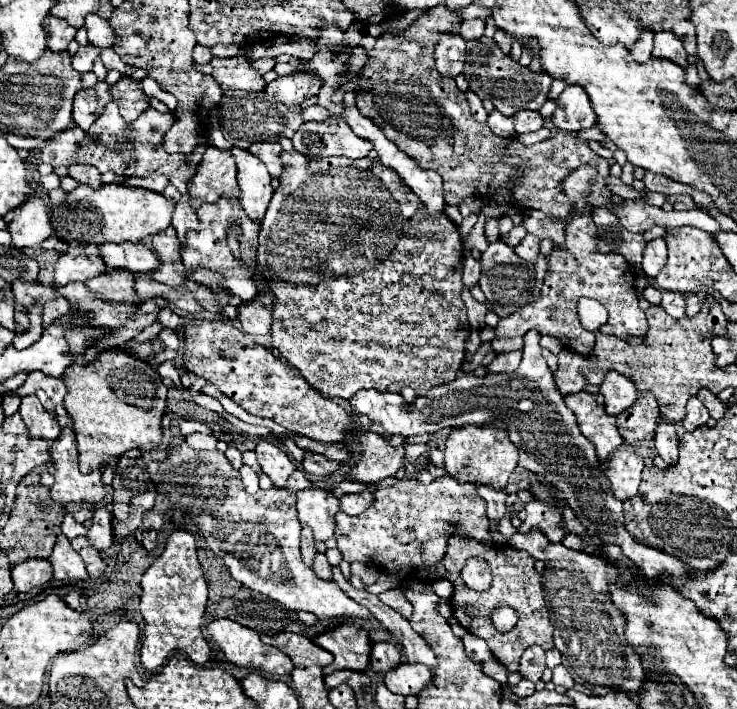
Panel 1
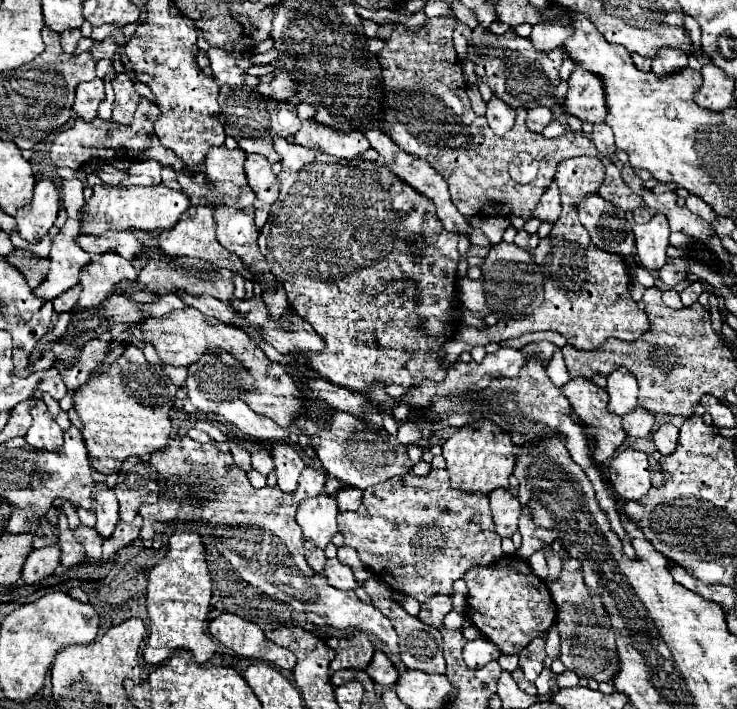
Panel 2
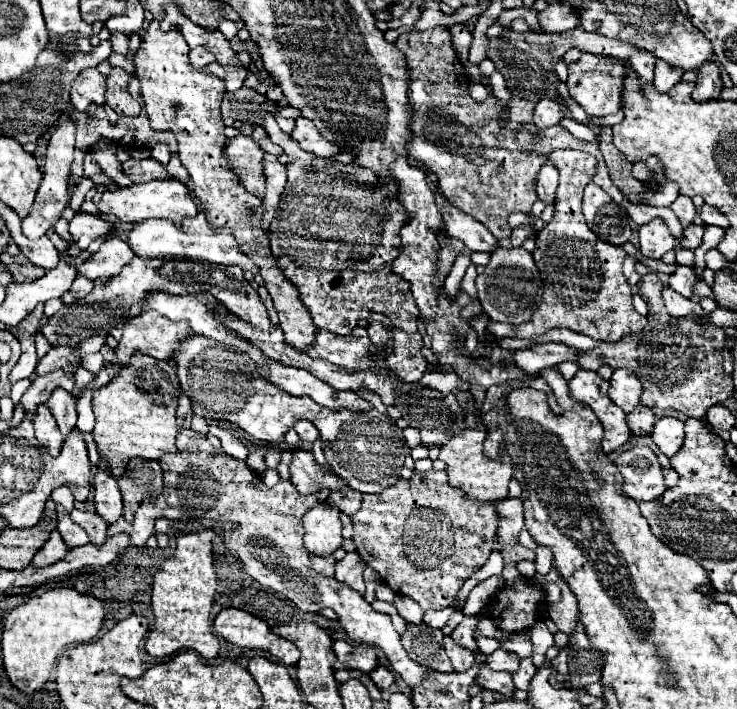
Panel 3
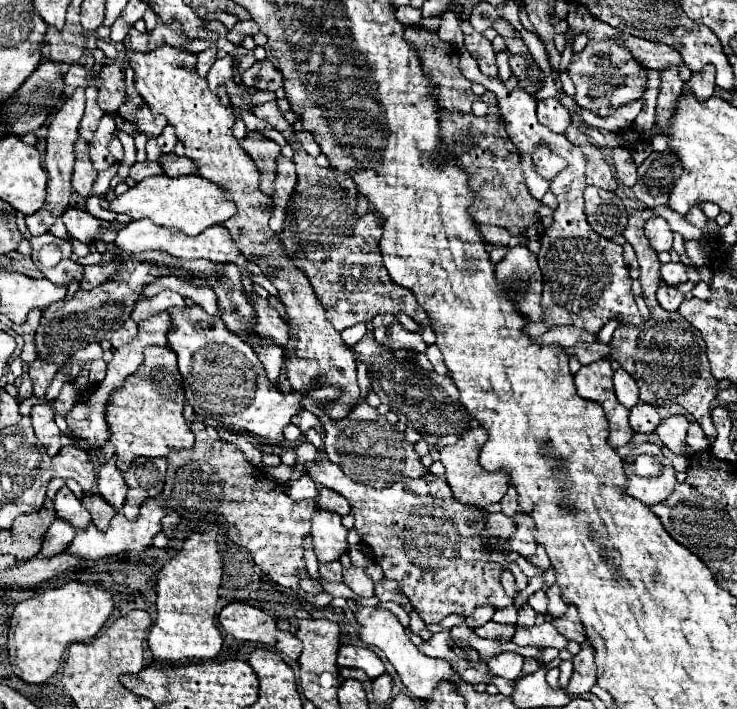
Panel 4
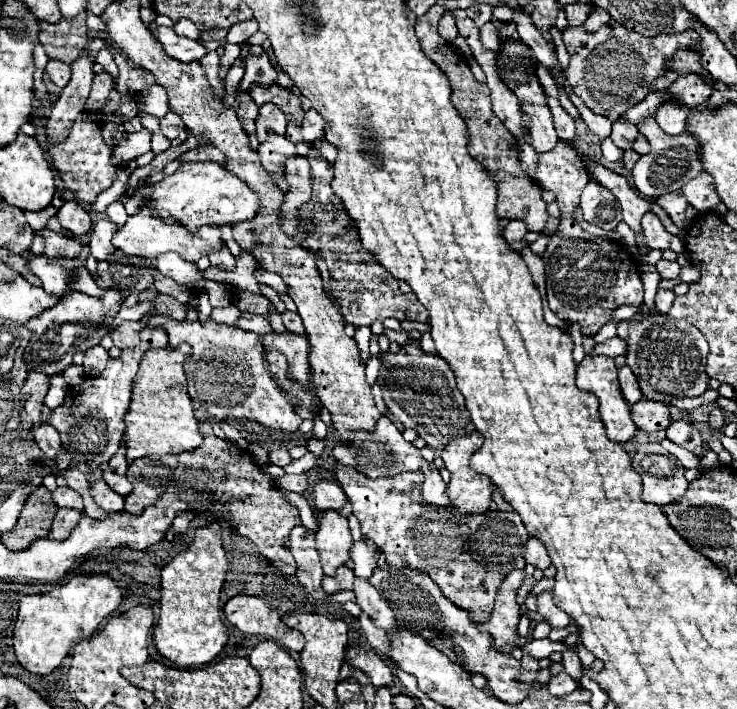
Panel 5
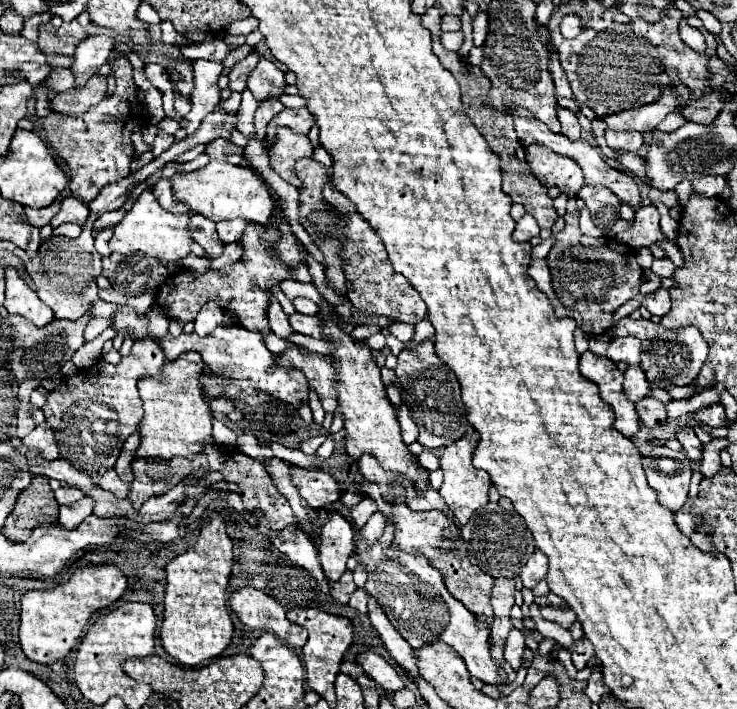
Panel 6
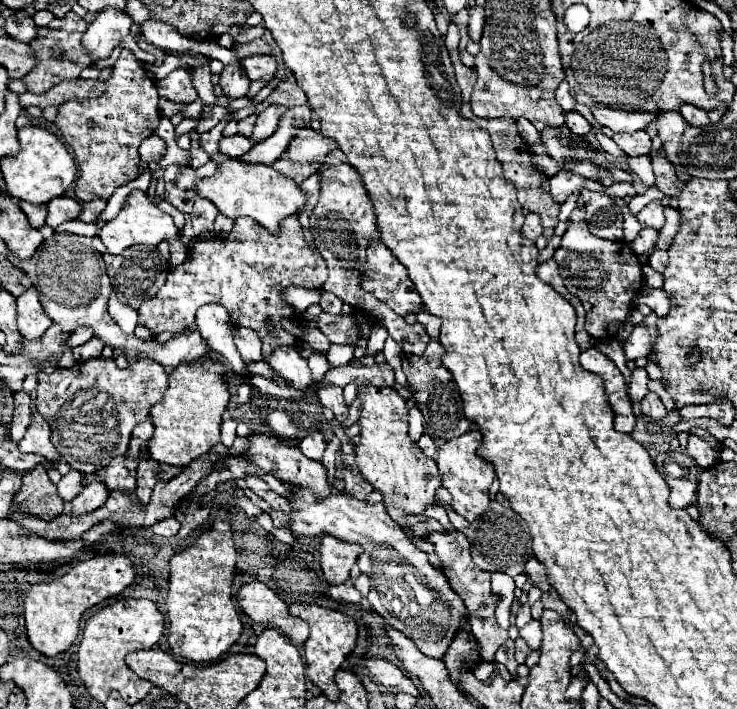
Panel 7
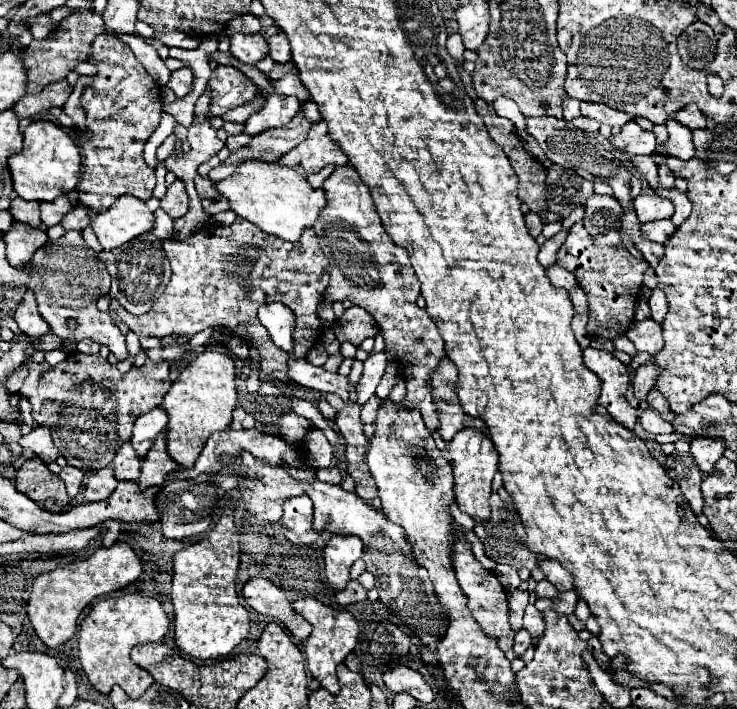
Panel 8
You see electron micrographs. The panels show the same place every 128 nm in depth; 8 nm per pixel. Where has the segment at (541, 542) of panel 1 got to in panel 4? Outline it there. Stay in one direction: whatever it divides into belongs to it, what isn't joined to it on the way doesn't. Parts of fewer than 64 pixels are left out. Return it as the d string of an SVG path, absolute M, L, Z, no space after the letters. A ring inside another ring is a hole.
M560 616L560 618L554 618L552 624L568 640L574 640L574 642L582 644L584 638L586 638L584 636L584 626L580 624L580 618L578 616Z

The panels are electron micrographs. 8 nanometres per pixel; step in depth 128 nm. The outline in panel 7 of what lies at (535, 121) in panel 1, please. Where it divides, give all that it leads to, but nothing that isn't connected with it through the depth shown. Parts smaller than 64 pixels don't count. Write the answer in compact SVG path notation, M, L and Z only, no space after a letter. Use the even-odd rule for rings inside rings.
M566 112L564 116L566 116L566 126L574 136L586 136L592 130L588 120L584 116L580 116L578 112Z

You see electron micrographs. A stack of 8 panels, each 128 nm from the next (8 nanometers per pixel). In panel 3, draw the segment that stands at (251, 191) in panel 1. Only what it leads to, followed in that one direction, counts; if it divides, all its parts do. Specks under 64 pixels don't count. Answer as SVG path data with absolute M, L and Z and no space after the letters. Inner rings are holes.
M266 154L262 158L264 162L264 176L266 176L266 196L262 198L262 206L264 206L264 216L260 220L260 226L264 230L268 230L268 224L272 222L278 202L280 202L280 194L286 186L286 166L282 166L278 162L276 156Z

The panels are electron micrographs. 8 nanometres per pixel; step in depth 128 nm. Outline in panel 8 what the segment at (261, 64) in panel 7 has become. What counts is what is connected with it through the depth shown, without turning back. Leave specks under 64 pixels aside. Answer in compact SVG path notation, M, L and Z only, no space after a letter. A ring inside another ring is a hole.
M234 34L232 36L232 46L230 52L234 54L234 58L238 58L240 62L246 64L256 64L258 60L262 60L268 54L268 44L260 34L252 34L252 36L244 36L244 34Z

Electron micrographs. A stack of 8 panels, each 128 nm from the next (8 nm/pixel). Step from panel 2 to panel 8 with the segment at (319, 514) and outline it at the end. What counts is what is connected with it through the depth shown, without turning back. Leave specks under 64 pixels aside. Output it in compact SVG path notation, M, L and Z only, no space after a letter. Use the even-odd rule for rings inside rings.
M332 536L324 548L326 578L334 590L346 588L350 580L350 566L364 552L364 544L356 536Z

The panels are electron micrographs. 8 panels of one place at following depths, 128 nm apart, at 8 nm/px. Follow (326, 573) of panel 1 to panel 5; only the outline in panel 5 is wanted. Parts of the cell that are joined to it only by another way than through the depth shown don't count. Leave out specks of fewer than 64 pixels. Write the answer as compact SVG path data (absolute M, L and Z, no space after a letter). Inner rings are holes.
M356 578L354 594L356 594L356 602L362 608L362 612L366 612L378 628L382 628L386 632L396 632L394 610L388 606L388 602L380 596L380 592L368 580Z

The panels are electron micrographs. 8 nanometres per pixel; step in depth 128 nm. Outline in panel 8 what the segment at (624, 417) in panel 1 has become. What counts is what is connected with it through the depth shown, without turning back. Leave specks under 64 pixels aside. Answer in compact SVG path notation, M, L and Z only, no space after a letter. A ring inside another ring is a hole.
M650 390L650 392L648 392L646 402L648 402L648 406L650 406L652 410L656 410L658 414L668 414L668 412L670 412L668 402L666 402L664 396L660 396L660 392L656 392L656 390Z

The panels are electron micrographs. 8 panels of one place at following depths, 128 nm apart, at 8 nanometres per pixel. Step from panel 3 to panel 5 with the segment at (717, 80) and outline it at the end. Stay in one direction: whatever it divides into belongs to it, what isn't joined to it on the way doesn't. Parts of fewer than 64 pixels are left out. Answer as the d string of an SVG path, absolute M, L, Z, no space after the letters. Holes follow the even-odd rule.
M688 74L688 76L680 76L668 90L676 92L676 96L680 96L680 100L684 100L688 108L694 108L706 104L714 88L702 76Z

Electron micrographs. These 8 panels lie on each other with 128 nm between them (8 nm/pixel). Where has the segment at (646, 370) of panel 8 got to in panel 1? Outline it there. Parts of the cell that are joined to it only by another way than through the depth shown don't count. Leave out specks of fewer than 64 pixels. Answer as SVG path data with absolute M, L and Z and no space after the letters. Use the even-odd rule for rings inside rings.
M608 372L604 376L604 380L600 384L600 394L604 396L606 412L612 416L622 414L638 398L634 382L630 378L626 378L624 374L618 374L618 372Z

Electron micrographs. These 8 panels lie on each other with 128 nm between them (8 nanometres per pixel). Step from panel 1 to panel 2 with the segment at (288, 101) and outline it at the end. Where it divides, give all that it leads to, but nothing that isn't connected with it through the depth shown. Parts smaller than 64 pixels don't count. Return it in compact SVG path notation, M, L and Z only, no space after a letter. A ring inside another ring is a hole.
M278 72L276 78L272 82L262 82L260 86L256 86L256 90L262 94L262 96L268 96L272 100L278 100L278 102L286 102L290 100L296 92L298 92L298 86L294 82L294 78L288 74L288 72Z

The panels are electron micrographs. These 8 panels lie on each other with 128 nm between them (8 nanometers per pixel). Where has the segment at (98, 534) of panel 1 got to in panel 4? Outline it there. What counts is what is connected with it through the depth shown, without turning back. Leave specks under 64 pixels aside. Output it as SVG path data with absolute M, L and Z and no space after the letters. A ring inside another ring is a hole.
M108 460L100 472L98 472L98 494L100 498L104 498L108 504L112 504L116 510L120 510L124 506L126 500L126 482L120 474L120 470L116 468L116 460Z

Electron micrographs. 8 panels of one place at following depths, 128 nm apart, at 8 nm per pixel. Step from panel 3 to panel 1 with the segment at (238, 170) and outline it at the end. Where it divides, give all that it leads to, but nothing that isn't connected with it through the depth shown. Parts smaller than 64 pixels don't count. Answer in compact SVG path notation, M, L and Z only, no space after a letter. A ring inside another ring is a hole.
M208 146L196 174L188 180L190 206L198 210L202 204L216 202L220 196L238 198L240 188L236 182L236 164L228 150Z

